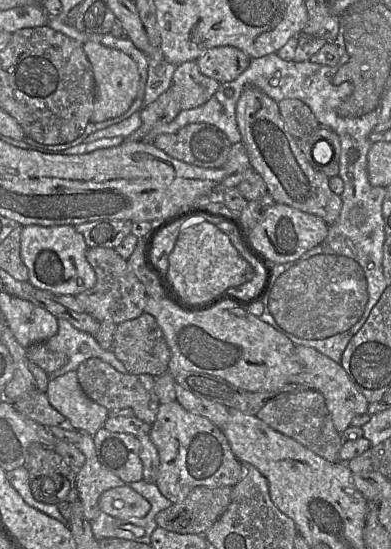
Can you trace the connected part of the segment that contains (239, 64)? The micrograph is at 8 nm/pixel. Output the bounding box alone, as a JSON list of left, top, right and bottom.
[196,46,250,83]

